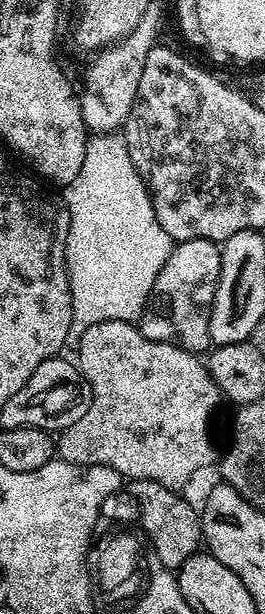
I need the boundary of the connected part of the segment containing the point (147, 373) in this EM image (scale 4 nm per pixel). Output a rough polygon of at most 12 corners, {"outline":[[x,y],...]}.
{"outline":[[103,321],[55,451],[181,489],[214,466],[196,354]]}

